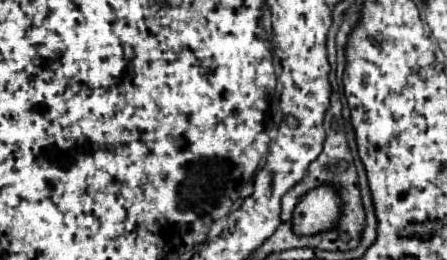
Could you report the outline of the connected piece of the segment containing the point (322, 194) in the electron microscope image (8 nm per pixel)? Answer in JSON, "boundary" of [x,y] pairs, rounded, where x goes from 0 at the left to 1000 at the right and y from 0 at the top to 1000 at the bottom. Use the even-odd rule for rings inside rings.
{"boundary":[[[711,712],[711,727],[694,727],[676,773],[667,773],[667,804],[658,804],[653,888],[667,896],[720,896],[720,881],[738,881],[738,865],[756,858],[756,819],[765,819],[765,758],[756,758],[756,727],[743,712]]]}

